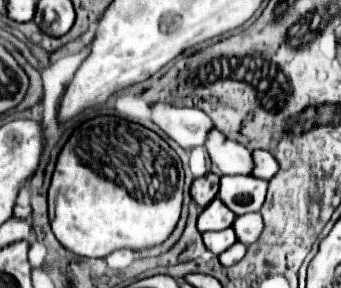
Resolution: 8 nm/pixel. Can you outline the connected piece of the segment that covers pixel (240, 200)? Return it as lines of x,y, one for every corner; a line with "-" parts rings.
221,176
219,198
237,216
259,212
267,192
267,182
255,176

